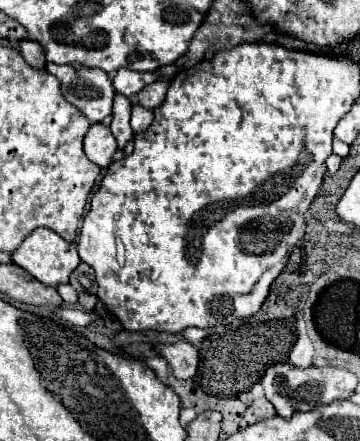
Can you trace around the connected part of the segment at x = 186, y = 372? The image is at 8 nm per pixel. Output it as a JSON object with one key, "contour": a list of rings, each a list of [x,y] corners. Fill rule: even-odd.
{"contour":[[[179,341],[175,345],[157,345],[157,351],[167,359],[177,379],[189,379],[197,373],[199,353],[189,341]]]}

